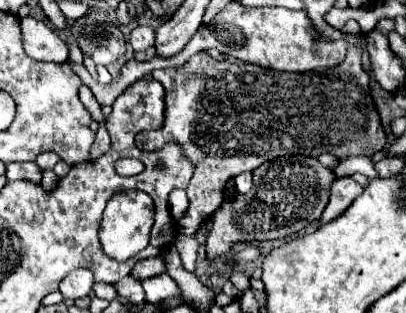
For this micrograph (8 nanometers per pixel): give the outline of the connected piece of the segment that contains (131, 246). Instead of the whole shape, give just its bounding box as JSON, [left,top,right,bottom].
[100,190,154,262]

